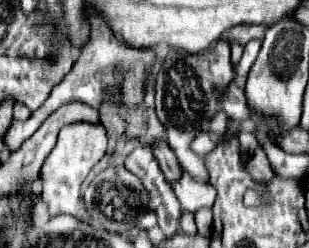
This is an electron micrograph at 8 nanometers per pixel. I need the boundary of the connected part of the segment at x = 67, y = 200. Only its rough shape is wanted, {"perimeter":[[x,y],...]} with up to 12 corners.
{"perimeter":[[103,124],[63,126],[41,168],[49,214],[89,222],[81,184],[107,150]]}

